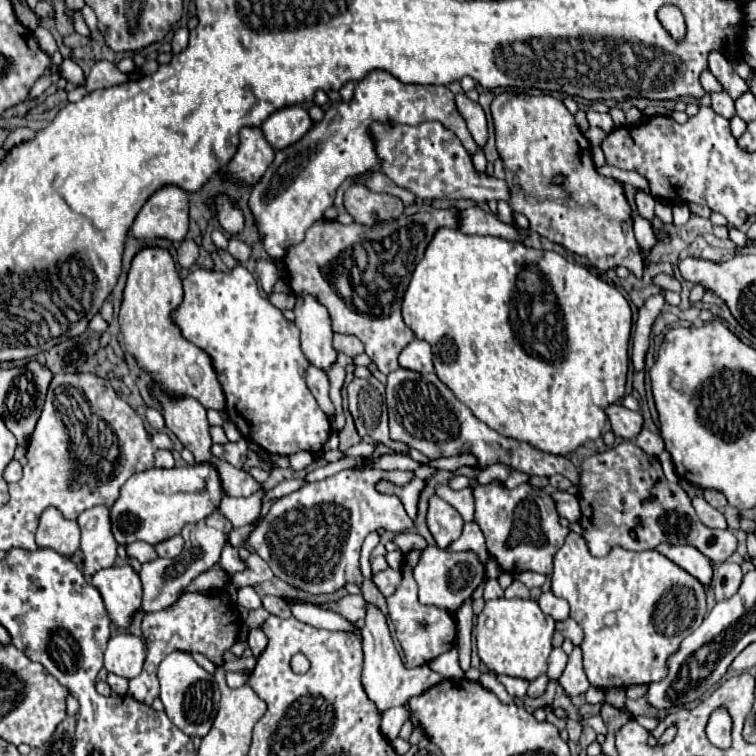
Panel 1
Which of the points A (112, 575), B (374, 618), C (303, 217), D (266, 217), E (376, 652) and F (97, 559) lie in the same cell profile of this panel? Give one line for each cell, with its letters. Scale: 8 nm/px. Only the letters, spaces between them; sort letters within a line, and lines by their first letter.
A
B E
C D
F

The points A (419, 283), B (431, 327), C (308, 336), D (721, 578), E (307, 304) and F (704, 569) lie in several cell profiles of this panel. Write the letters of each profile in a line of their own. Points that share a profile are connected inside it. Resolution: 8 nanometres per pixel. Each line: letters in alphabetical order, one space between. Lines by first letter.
A B
C E
D
F

